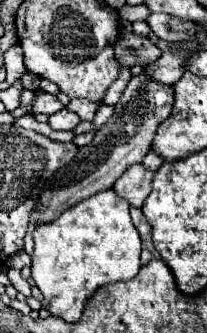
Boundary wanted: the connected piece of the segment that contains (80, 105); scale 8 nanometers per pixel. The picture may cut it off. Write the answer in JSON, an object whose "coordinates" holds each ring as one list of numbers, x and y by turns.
{"coordinates":[[71,99,71,103,67,105,67,109,73,109,83,121,93,121,99,107,101,107,101,103,95,103,89,99]]}

